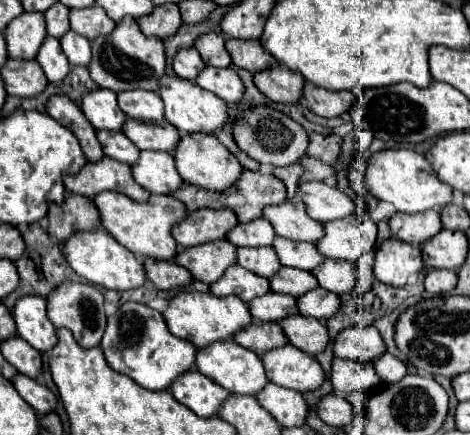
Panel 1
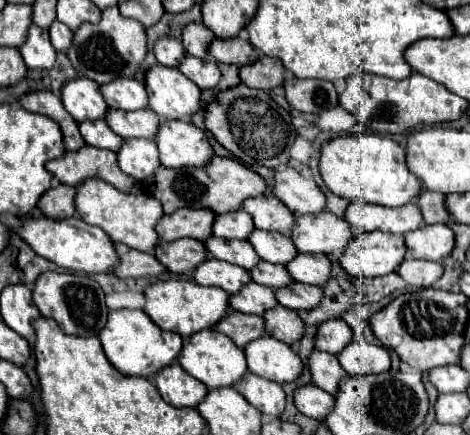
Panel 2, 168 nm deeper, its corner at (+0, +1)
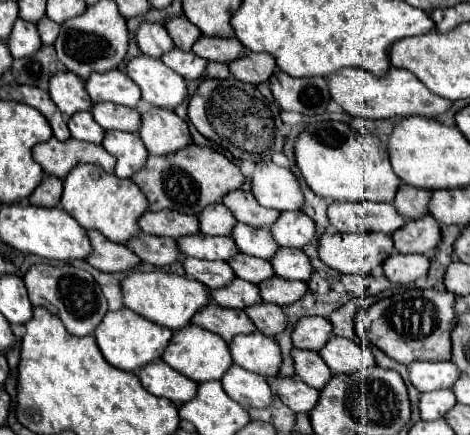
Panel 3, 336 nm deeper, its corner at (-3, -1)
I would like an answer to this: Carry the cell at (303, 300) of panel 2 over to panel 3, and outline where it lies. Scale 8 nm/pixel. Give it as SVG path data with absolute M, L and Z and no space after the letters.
M273 276L273 278L259 282L257 288L259 288L263 302L273 302L273 304L285 306L285 304L293 304L295 300L299 300L303 296L307 284Z

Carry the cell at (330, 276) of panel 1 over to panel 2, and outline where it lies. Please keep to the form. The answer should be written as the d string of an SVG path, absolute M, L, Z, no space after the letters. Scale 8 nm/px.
M298 254L286 264L286 268L296 282L314 286L324 286L332 272L332 264L326 254Z

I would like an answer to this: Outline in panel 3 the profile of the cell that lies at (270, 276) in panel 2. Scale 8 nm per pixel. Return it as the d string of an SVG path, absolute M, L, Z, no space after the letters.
M235 254L227 264L231 266L231 270L235 272L237 278L249 280L253 284L259 284L261 280L267 280L267 278L275 276L271 272L271 264L267 260L251 258L249 254Z

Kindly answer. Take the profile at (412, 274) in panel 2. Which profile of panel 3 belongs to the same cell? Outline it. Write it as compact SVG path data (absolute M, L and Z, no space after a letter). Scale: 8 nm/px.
M393 252L383 262L385 278L395 284L411 284L427 276L429 258L425 254L401 254Z

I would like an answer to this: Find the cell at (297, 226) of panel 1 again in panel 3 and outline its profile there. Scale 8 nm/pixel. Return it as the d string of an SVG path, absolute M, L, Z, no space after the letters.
M245 190L227 192L223 196L223 204L231 210L231 214L239 222L255 226L255 228L271 226L271 220L275 220L275 216L279 214L271 208L263 208L255 198L251 198L251 192L245 192Z

